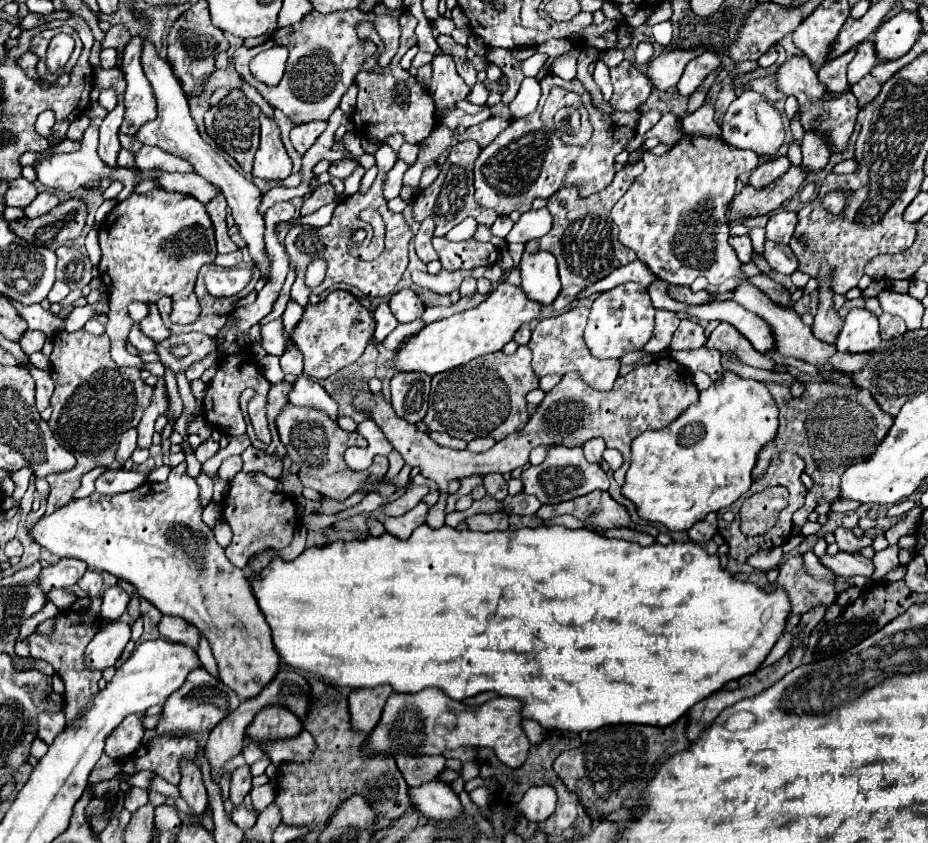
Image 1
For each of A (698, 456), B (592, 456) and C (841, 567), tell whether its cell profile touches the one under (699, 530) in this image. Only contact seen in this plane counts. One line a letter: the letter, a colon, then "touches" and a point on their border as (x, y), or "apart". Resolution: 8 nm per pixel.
A: touches (701, 520)
B: apart
C: apart

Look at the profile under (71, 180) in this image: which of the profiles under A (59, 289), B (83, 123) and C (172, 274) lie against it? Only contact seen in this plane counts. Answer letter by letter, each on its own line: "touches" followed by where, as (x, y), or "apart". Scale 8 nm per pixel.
A: apart
B: touches (84, 132)
C: touches (125, 198)

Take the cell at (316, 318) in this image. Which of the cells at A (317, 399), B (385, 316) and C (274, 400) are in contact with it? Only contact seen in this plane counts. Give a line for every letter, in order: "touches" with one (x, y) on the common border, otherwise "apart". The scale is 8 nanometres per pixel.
A: touches (310, 377)
B: touches (375, 323)
C: apart

